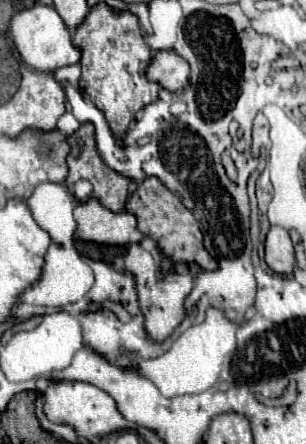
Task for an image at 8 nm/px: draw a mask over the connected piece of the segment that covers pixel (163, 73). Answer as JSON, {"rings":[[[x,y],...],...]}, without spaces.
{"rings":[[[172,50],[156,52],[146,76],[158,82],[168,92],[180,92],[190,78],[190,66]]]}

